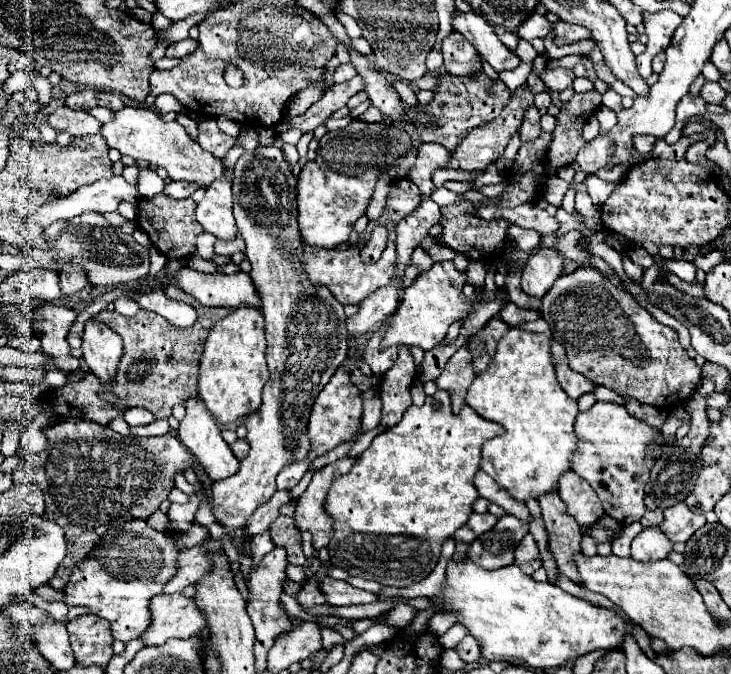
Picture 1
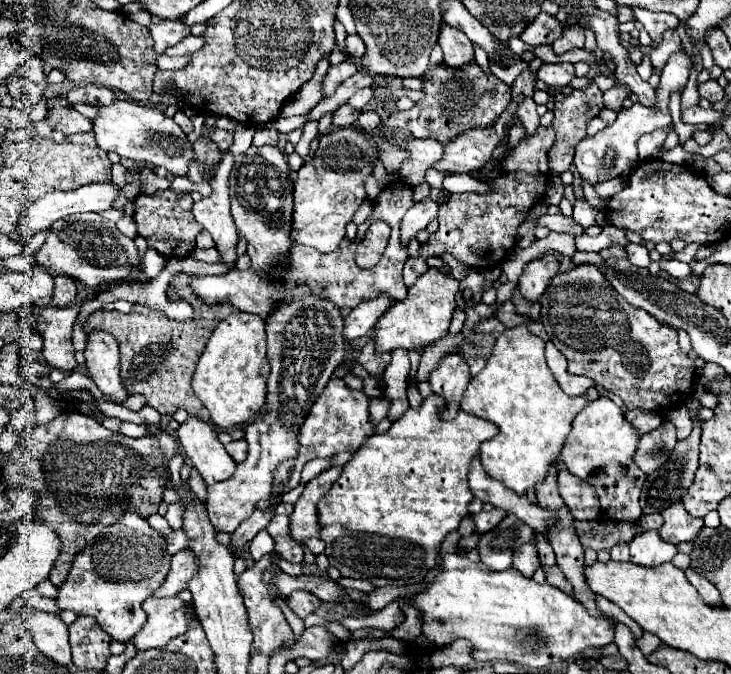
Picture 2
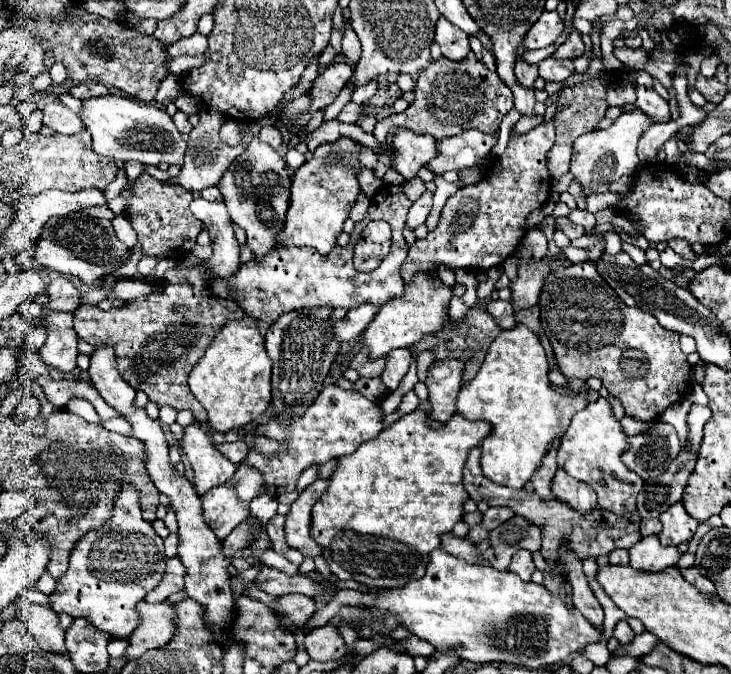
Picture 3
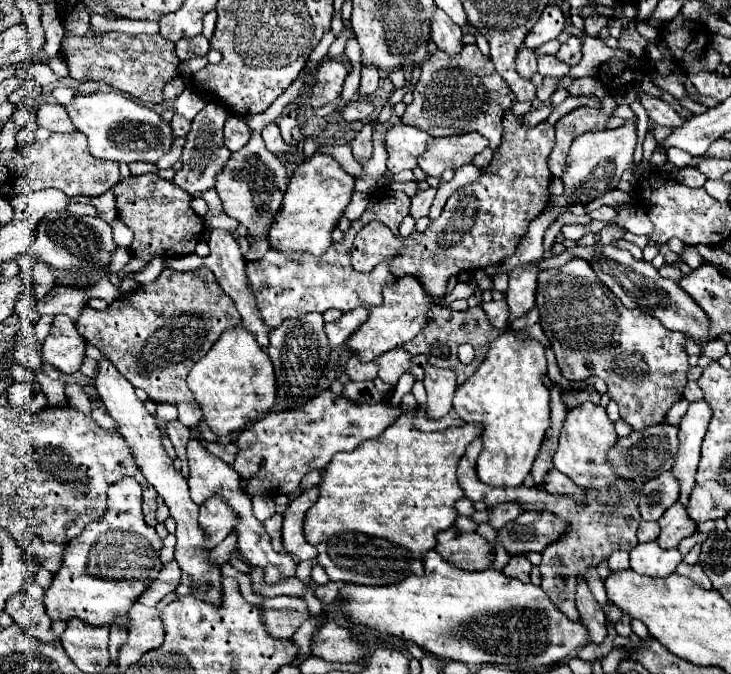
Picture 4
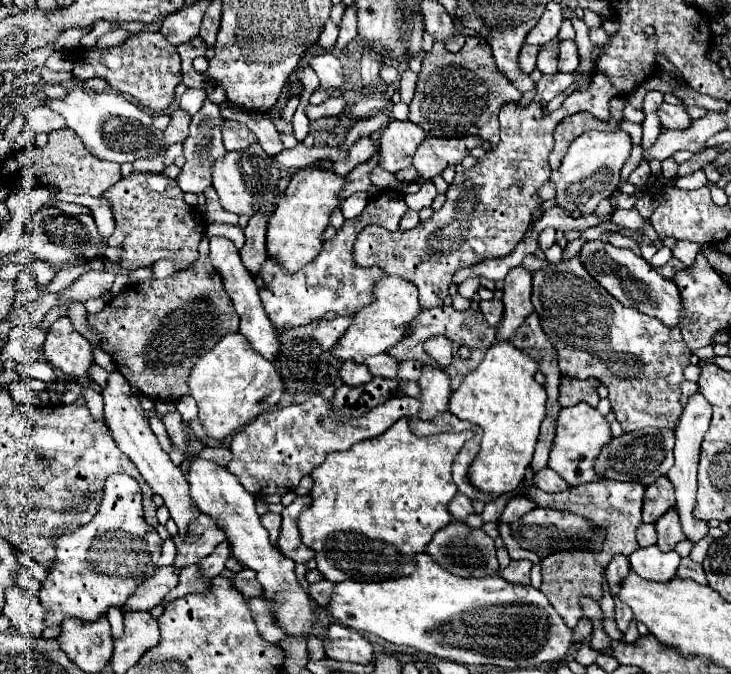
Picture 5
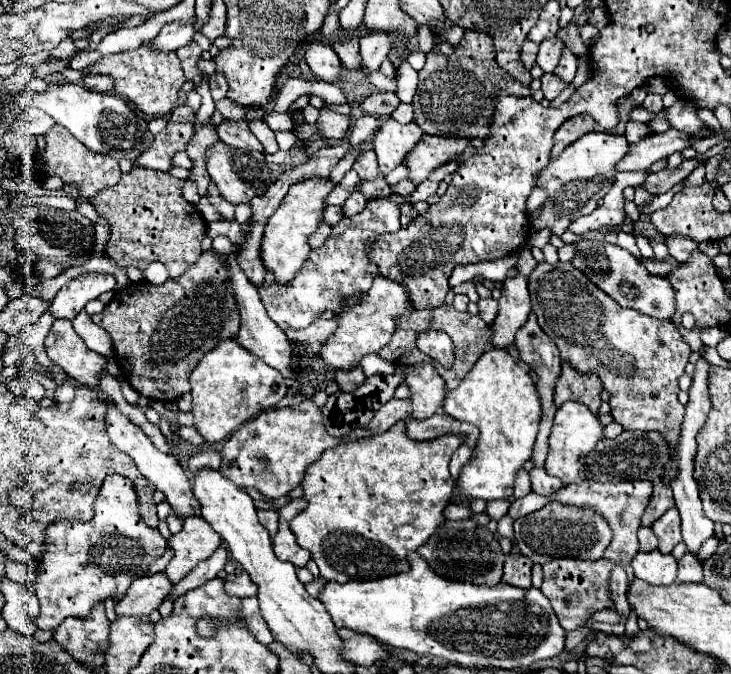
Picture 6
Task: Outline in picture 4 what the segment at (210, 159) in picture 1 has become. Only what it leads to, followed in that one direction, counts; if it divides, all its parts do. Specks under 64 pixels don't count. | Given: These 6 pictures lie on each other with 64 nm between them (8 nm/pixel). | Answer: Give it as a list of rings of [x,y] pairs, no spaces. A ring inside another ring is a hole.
[[[96,92],[96,94],[74,94],[72,104],[64,106],[72,124],[78,132],[86,134],[90,154],[100,160],[112,162],[158,162],[164,152],[172,146],[172,128],[160,120],[160,114],[144,104],[134,102],[120,92]]]

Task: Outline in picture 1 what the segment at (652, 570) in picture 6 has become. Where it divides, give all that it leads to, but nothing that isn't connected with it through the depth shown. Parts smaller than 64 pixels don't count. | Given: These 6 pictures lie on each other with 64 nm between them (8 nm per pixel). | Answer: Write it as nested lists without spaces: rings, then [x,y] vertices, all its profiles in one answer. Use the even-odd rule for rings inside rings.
[[[644,528],[632,540],[632,558],[638,562],[656,562],[668,558],[672,542],[660,532],[660,528]]]

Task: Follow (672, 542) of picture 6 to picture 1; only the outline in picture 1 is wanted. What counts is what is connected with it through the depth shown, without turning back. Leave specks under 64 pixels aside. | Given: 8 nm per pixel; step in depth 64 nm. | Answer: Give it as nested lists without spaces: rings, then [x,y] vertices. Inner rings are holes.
[[[678,502],[672,508],[664,510],[664,522],[660,530],[668,536],[670,542],[688,542],[690,536],[706,522],[702,514],[694,514],[684,502]]]

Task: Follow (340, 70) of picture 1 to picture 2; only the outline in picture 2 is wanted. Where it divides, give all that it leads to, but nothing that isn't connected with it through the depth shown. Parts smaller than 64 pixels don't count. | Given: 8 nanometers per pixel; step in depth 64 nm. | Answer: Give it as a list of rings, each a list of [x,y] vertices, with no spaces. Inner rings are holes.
[[[340,62],[336,66],[330,66],[328,74],[322,80],[322,96],[332,96],[332,92],[336,92],[336,88],[348,80],[358,68],[352,62]]]

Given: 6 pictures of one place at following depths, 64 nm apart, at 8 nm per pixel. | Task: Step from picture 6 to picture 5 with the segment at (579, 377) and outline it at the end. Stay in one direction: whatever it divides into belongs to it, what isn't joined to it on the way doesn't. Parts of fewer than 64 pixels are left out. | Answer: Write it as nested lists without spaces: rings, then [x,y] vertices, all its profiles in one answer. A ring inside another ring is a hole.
[[[562,376],[558,402],[560,402],[560,406],[574,406],[578,402],[586,402],[592,408],[596,408],[598,402],[600,402],[600,396],[598,396],[596,388],[598,388],[596,378],[576,380],[576,378],[570,378],[570,376]]]

